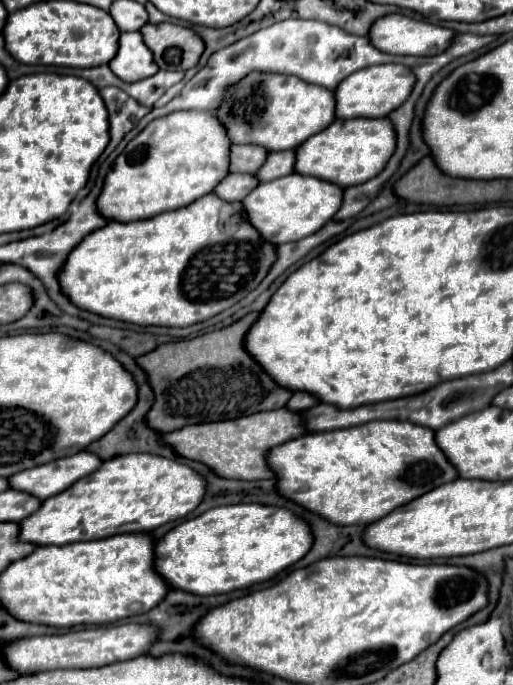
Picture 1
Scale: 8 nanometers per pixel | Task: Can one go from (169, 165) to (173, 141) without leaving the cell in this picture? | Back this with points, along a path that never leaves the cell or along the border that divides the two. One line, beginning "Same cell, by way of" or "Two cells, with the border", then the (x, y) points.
Same cell, by way of (180, 150)

